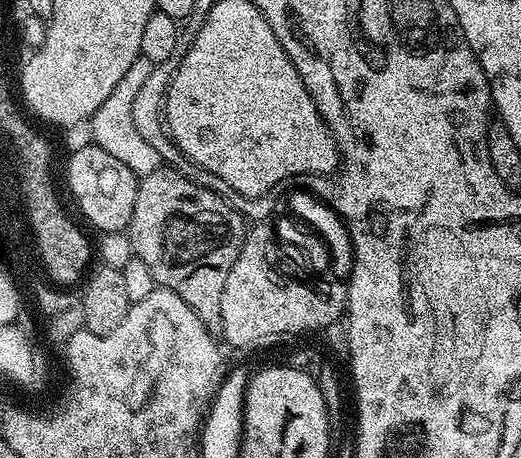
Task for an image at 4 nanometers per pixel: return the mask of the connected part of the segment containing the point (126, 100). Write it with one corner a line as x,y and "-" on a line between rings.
138,56
135,61
124,67
123,80
119,80
119,84
115,84
115,92
111,92
111,96
107,96
107,100
103,100
103,104
99,104
99,108
93,113
91,119
92,141
95,145
103,148
103,152
111,152
111,156
115,156
115,160
127,164
127,168
131,168
131,172
138,176
155,172
162,169
163,166
163,157
151,144
139,136
132,119
135,96
138,95
139,88
146,83
147,76
151,75
154,65
151,60

